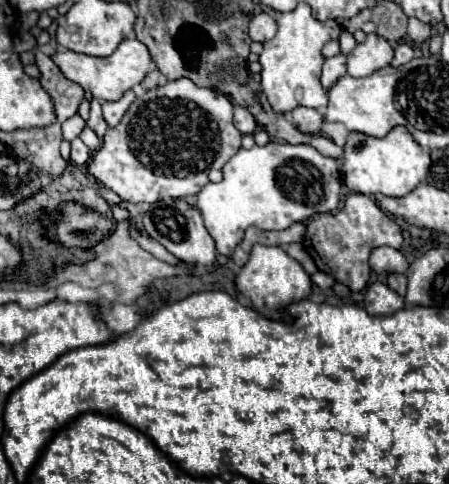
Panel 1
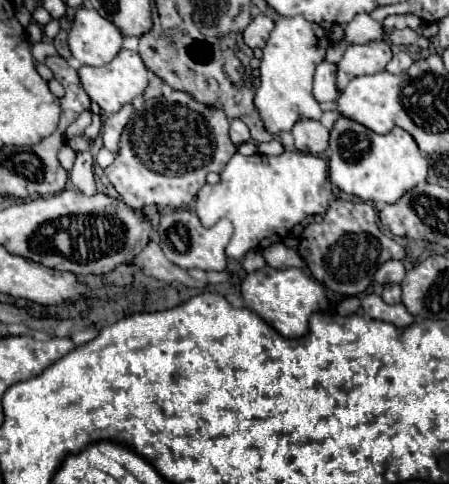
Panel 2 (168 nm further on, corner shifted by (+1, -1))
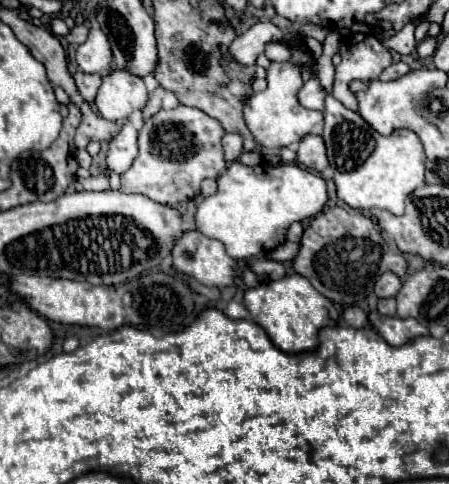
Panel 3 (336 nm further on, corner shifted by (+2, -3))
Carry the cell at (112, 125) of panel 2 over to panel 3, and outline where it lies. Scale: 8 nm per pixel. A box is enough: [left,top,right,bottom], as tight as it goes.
[106,120,138,174]

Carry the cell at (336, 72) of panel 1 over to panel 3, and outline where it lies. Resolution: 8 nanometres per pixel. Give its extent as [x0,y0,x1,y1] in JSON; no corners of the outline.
[298,76,324,110]

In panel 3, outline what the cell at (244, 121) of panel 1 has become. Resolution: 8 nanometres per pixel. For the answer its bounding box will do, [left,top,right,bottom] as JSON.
[222,134,242,162]

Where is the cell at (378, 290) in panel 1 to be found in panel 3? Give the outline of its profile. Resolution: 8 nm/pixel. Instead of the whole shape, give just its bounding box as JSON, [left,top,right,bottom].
[368,310,428,346]

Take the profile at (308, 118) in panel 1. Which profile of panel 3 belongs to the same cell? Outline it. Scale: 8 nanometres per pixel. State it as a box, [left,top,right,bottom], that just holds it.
[296,134,328,172]

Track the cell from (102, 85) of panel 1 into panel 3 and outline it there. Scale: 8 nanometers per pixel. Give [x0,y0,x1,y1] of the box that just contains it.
[96,70,148,122]

